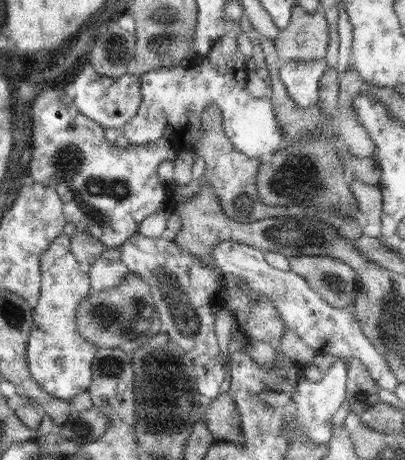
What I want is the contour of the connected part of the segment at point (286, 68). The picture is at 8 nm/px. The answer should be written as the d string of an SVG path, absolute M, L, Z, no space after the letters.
M324 58L281 63L279 85L288 91L288 96L296 102L296 105L300 107L316 105L319 100L320 78L327 66Z

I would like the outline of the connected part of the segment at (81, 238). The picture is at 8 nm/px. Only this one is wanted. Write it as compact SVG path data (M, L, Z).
M88 230L83 232L76 232L71 237L71 252L78 262L89 262L92 264L98 257L102 256L104 259L112 261L120 261L120 248L106 248L98 238Z

